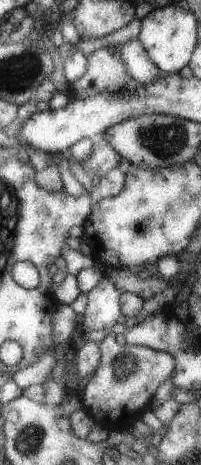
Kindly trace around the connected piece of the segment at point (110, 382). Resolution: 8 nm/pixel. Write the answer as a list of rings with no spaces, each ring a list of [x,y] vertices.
[[[107,334],[97,346],[100,354],[98,366],[81,392],[80,405],[97,425],[108,432],[125,431],[140,418],[155,388],[173,373],[173,358],[167,352],[118,344],[111,334]]]

